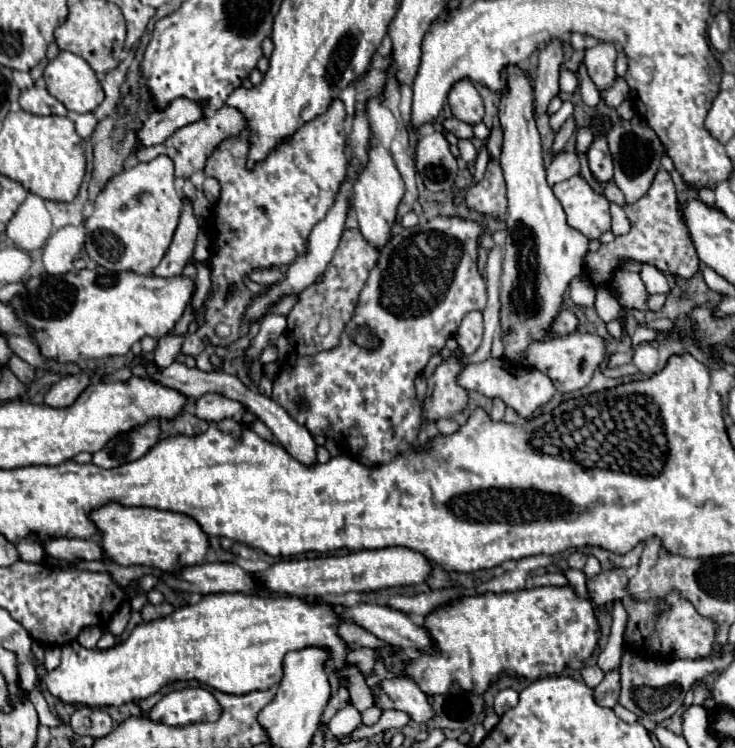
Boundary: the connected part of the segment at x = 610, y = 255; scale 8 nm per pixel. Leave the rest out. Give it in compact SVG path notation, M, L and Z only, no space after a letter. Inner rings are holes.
M658 170L648 194L644 194L634 204L626 204L622 200L622 192L614 182L606 182L606 184L602 184L602 188L604 188L604 196L610 202L616 202L624 208L624 212L632 224L632 230L624 236L616 236L610 244L602 244L598 252L586 254L586 278L588 280L610 282L612 274L618 270L620 258L634 258L638 262L652 264L662 272L670 272L670 274L676 274L682 278L692 278L696 274L700 260L698 260L698 254L690 240L684 216L680 212L672 178L666 170Z

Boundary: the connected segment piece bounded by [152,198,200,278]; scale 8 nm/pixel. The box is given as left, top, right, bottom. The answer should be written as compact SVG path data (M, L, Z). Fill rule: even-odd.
M184 198L184 210L180 216L180 224L174 232L174 240L172 240L170 248L166 250L166 256L162 258L158 268L154 268L152 274L160 276L160 278L172 278L172 276L182 274L184 266L192 258L198 230L200 230L200 226L192 214L192 204L188 198Z

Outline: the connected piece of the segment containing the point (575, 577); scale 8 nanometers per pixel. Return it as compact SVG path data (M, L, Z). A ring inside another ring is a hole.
M570 568L570 570L564 572L564 576L574 586L574 590L578 592L578 596L588 596L588 592L586 592L586 576L584 576L582 570L572 570Z

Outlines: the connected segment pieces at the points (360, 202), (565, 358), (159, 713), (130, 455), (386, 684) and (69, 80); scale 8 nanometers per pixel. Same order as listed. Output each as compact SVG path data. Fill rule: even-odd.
M370 134L370 148L368 148L368 162L360 170L360 174L354 180L352 186L352 208L358 216L360 230L364 238L374 244L376 248L382 248L390 238L390 228L396 222L396 208L404 196L404 182L402 176L394 164L394 158L386 148L382 148L374 134Z
M576 332L568 336L552 336L546 342L532 342L530 348L526 350L524 362L544 372L554 382L558 392L566 394L584 388L592 380L592 374L596 372L596 368L602 364L604 358L606 358L606 346L598 334Z
M196 686L168 692L148 712L148 718L168 726L188 726L194 722L214 722L218 720L220 712L222 708L210 690Z
M148 420L124 434L114 436L100 452L94 454L92 462L100 468L116 468L126 462L142 458L160 436L160 420Z
M388 676L380 682L378 690L372 690L374 706L382 710L402 710L414 722L428 722L434 712L426 702L426 694L418 688L412 678L406 676Z
M60 52L50 60L44 70L44 80L48 92L70 112L92 112L104 100L104 90L96 72L86 60L72 52Z

